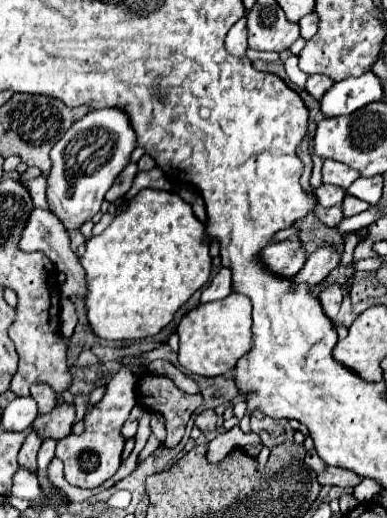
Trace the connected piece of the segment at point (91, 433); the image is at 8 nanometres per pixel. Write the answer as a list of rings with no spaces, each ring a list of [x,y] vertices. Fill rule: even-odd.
[[[120,367],[120,371],[112,377],[112,383],[106,387],[104,399],[84,417],[86,431],[82,435],[68,435],[64,437],[64,441],[56,445],[56,457],[64,463],[64,477],[68,483],[82,489],[94,489],[94,487],[100,487],[118,471],[120,453],[124,449],[124,437],[120,437],[120,429],[124,421],[130,417],[132,407],[136,405],[134,385],[136,385],[134,373],[126,367]],[[90,457],[96,459],[96,467],[92,471],[86,471],[82,463]]]

